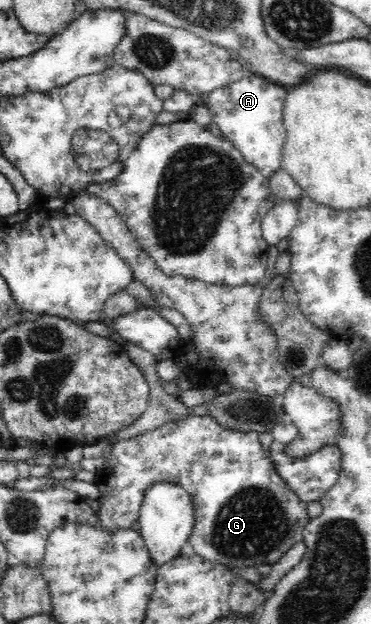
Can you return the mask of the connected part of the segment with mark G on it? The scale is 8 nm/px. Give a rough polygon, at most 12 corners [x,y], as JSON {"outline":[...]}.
{"outline":[[181,416],[118,440],[100,522],[130,528],[154,483],[195,507],[190,544],[271,566],[310,521],[258,432]]}

